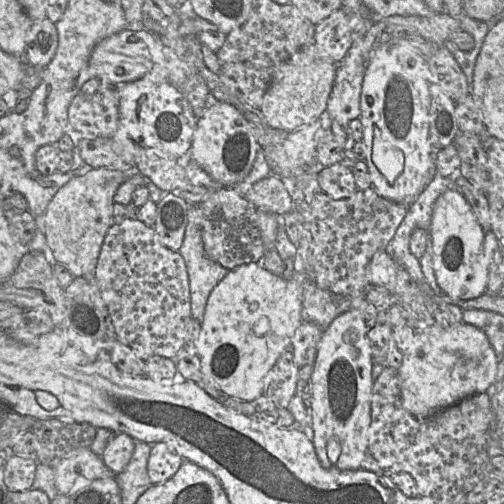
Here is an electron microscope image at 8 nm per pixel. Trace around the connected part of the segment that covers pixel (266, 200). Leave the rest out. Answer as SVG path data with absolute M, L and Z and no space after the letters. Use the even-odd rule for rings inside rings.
M270 174L254 183L244 195L257 210L282 217L292 211L292 199L282 179Z

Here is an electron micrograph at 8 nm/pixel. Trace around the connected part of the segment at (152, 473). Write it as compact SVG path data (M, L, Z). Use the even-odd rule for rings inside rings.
M164 442L152 444L148 460L148 474L153 485L173 477L184 463L184 459Z

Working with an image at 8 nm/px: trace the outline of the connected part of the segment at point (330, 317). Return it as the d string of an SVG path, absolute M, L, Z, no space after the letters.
M306 279L302 298L302 319L325 329L339 314L350 309L349 299L320 289Z

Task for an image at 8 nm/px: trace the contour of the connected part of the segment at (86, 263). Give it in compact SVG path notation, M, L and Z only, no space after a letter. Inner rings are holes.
M92 167L86 174L74 177L60 188L49 203L44 213L47 244L57 263L65 265L74 277L94 273L106 234L113 224L116 191L126 180L138 174L140 173L137 167L126 170Z

